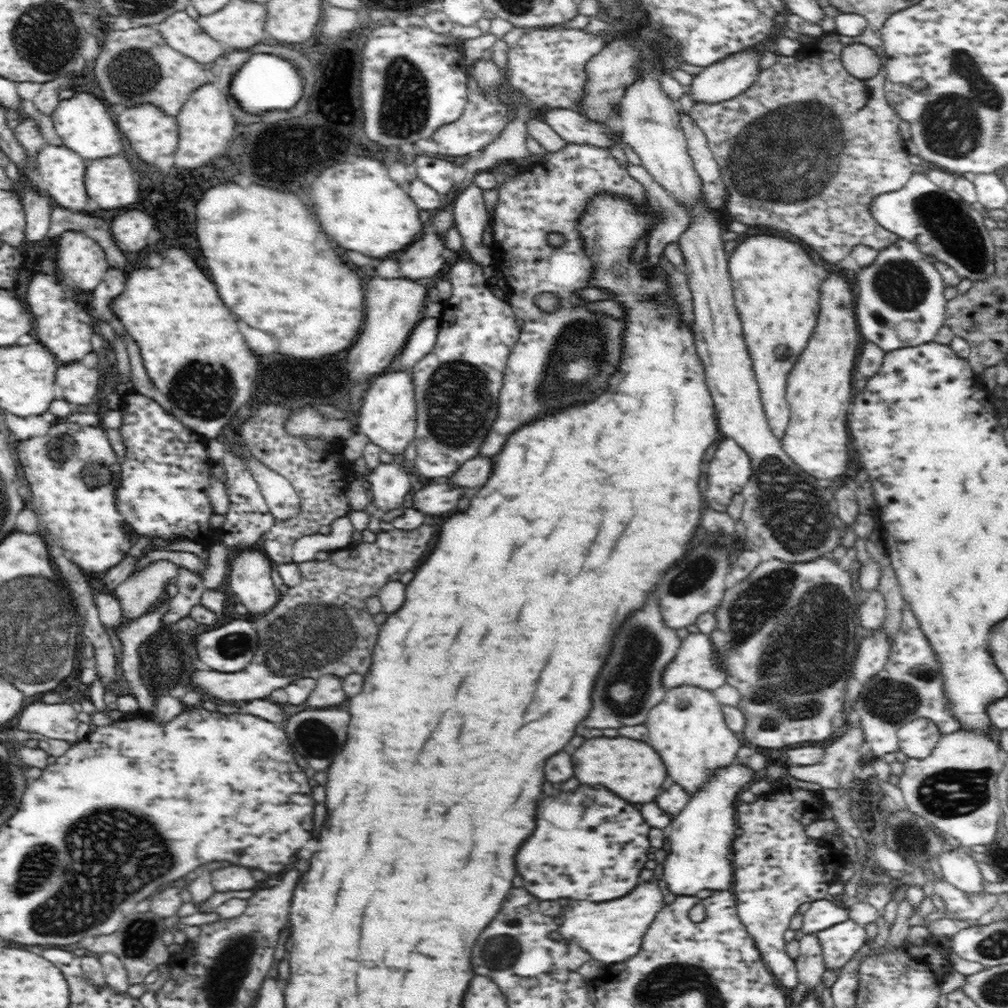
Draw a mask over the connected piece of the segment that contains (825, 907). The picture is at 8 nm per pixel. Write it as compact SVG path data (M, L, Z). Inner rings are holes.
M820 899L811 902L810 908L803 914L801 929L805 934L817 934L834 923L849 918L848 908L830 899Z

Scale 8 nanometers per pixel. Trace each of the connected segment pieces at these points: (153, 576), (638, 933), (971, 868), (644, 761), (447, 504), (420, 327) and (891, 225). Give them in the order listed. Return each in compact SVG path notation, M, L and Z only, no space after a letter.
M158 560L130 574L114 592L122 601L122 618L116 624L116 632L130 629L132 622L141 619L160 600L170 582L178 578L178 566L168 560Z
M652 879L639 882L623 898L612 900L612 904L584 904L580 900L572 900L564 908L564 922L560 926L562 934L564 938L570 936L601 965L613 966L625 962L640 953L646 930L665 905L664 893Z
M965 848L940 853L938 862L943 878L950 885L968 894L986 893L983 888L986 881L982 878L982 873L976 862L972 860L972 856L965 852Z
M590 738L586 740L574 754L574 776L582 784L600 784L608 790L612 790L616 796L628 800L628 802L652 802L664 780L666 780L666 768L660 760L660 756L654 752L652 746L640 742L640 740L628 740L628 738Z
M429 483L421 487L418 492L414 492L411 503L413 508L422 514L444 514L456 508L456 502L460 496L464 496L468 490L466 488L456 488L452 484Z
M422 318L408 335L407 343L400 351L400 366L398 370L410 370L425 354L428 354L436 344L441 318Z
M915 172L898 191L878 196L870 209L880 226L899 238L917 244L925 255L936 256L939 262L954 269L960 278L976 282L986 280L995 273L994 258L999 248L984 225L982 213L964 202L953 189L944 190L934 184L927 174Z

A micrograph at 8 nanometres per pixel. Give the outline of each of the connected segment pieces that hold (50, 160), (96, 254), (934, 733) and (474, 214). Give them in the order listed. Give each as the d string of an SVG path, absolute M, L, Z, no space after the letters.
M46 143L39 150L35 162L37 162L37 186L40 186L57 206L70 211L86 210L86 200L89 198L85 185L87 163L80 155L64 145L55 146Z
M65 230L58 238L57 274L73 288L93 291L110 267L103 248L83 232Z
M914 719L903 724L897 732L899 736L899 750L910 758L922 760L932 754L938 744L941 734L936 723L928 719Z
M472 184L455 198L453 224L462 238L464 252L470 254L471 260L486 266L492 264L493 254L491 247L482 241L482 234L490 224L482 191L479 186Z

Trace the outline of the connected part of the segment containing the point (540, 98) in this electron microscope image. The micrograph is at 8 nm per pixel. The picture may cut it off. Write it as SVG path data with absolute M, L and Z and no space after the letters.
M530 30L523 34L514 48L508 52L510 64L510 88L520 90L532 110L564 108L579 112L586 82L584 67L592 56L598 56L606 48L606 42L593 32L583 30Z

